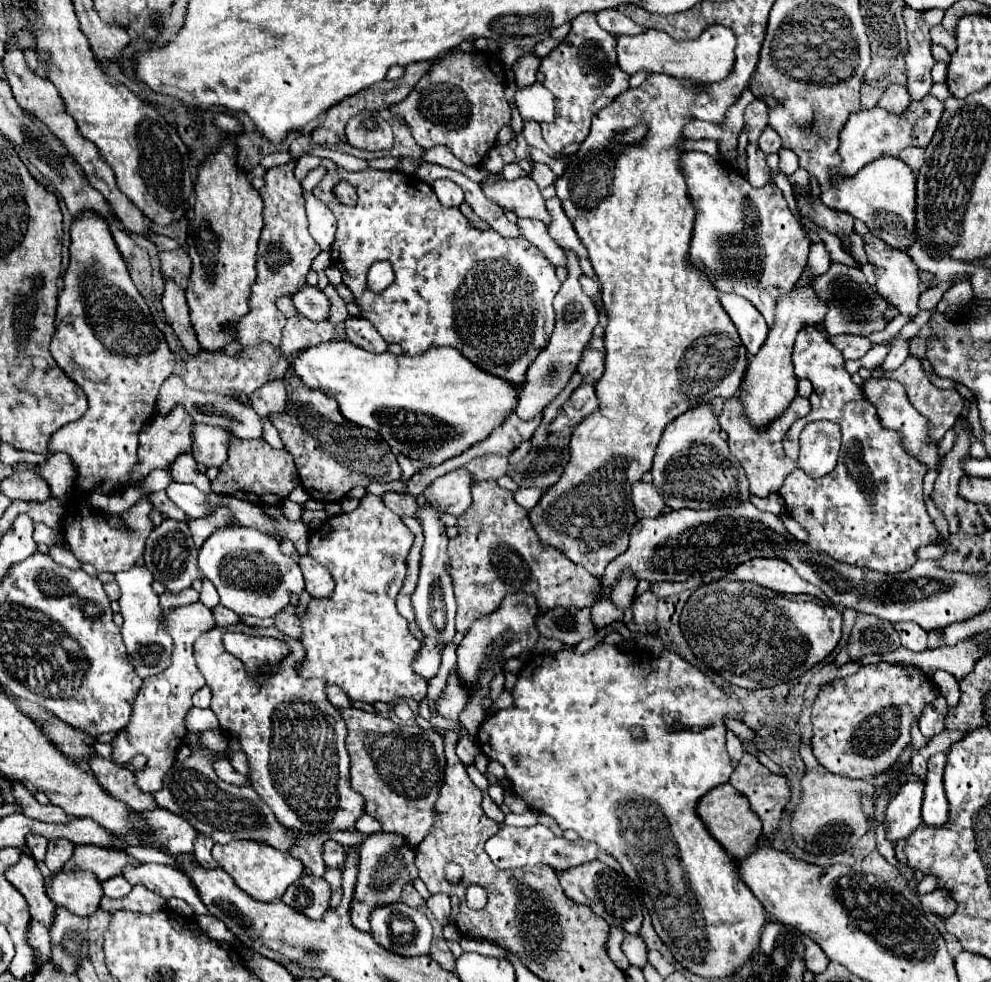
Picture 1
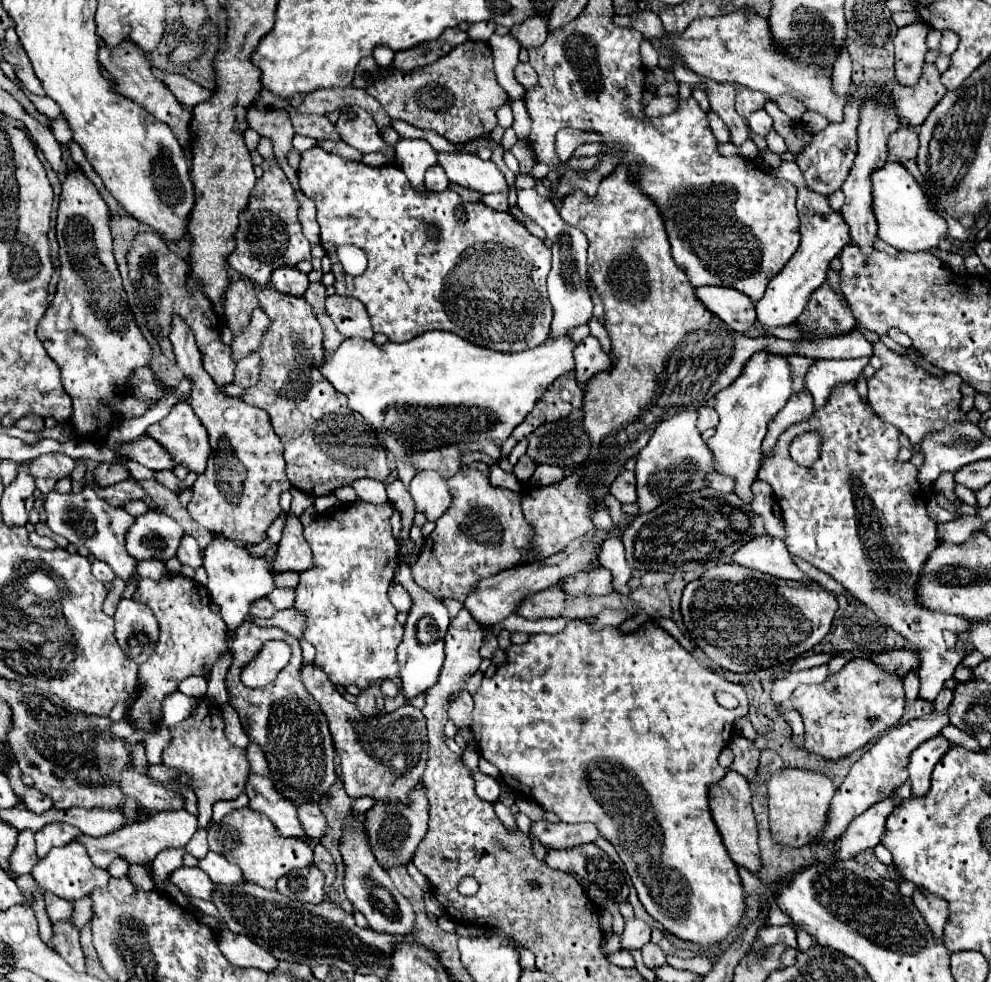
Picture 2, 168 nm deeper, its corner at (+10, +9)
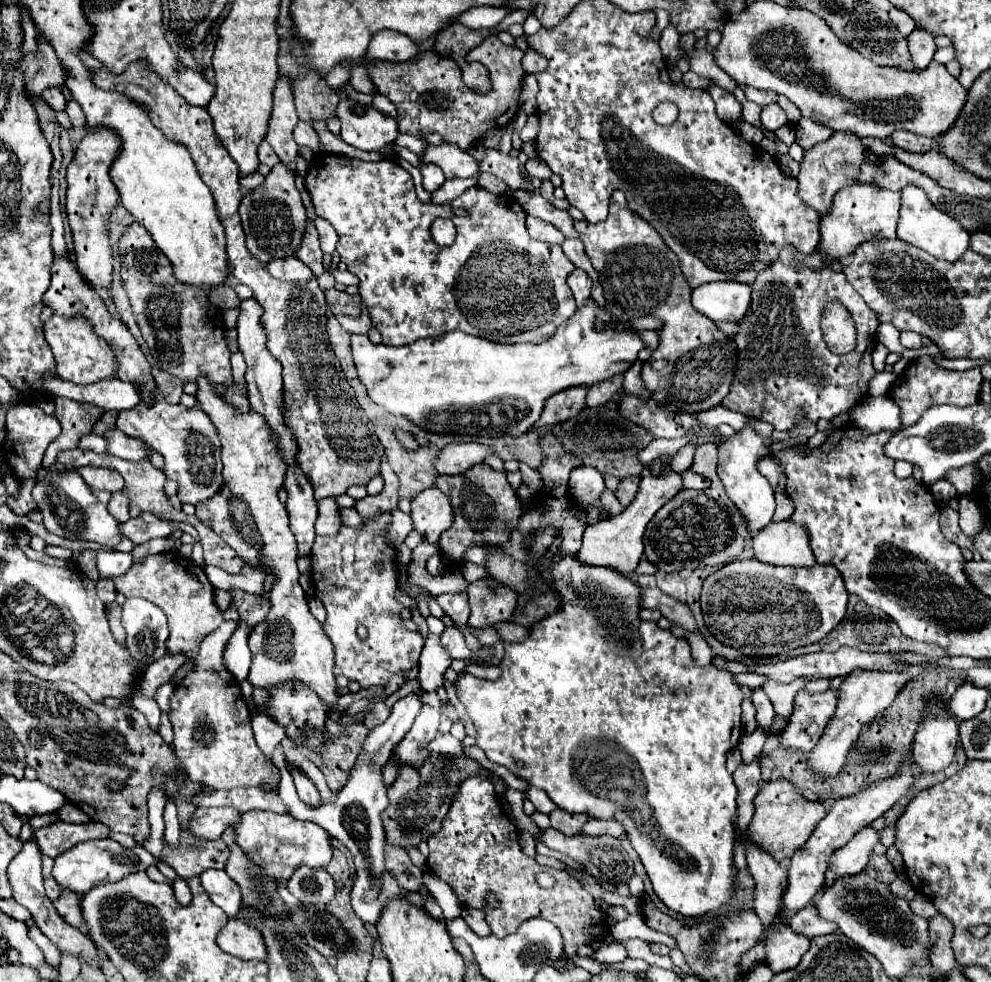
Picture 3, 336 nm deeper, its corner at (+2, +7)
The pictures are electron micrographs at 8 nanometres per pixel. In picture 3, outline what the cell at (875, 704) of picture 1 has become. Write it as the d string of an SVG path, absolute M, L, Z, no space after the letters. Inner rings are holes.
M802 689L796 695L794 713L788 719L786 727L778 733L778 741L782 747L796 747L804 753L812 751L812 747L818 743L820 735L826 729L828 717L834 715L838 703L836 691L824 691L810 695L806 689Z

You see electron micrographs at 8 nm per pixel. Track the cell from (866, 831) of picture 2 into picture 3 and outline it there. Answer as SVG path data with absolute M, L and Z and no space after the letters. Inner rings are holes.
M864 827L864 831L858 831L854 839L850 839L844 847L836 849L830 857L828 869L826 869L826 885L832 885L836 879L858 875L866 869L868 859L878 843L878 831L872 827Z

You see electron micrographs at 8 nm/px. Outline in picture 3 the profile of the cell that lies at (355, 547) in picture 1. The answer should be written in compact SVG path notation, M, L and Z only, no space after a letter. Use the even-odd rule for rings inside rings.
M390 513L364 521L362 529L340 527L336 537L316 537L310 551L316 595L324 603L324 633L334 645L334 673L358 681L362 687L384 687L392 673L410 671L420 657L424 639L402 627L402 605L396 601L398 559L384 541ZM364 625L368 637L360 639L356 629Z

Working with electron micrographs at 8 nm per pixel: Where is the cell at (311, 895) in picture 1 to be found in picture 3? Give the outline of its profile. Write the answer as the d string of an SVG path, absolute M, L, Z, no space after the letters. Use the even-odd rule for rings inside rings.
M300 867L300 871L286 881L286 887L306 905L326 905L336 893L334 879L328 871L310 867Z

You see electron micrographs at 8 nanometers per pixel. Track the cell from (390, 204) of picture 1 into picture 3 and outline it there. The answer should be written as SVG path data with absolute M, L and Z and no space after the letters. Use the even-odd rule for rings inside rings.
M320 153L316 155L312 161L312 165L308 167L308 175L306 175L306 189L310 191L314 209L318 217L324 217L338 233L340 241L338 241L338 253L342 257L342 261L348 265L348 271L358 275L360 279L360 297L368 309L368 315L372 319L372 325L382 333L382 343L384 345L408 345L416 339L426 339L426 337L440 337L448 331L460 329L468 335L476 335L476 337L484 337L496 343L542 343L544 339L548 339L552 335L552 331L556 331L556 327L564 321L568 321L574 311L576 311L576 299L566 283L568 275L576 269L574 263L564 255L560 245L552 245L552 243L542 243L542 241L532 241L528 231L526 231L526 211L522 209L522 205L514 199L514 195L494 195L490 191L484 191L480 187L472 187L468 191L464 191L460 197L456 197L450 203L422 203L416 197L414 191L414 181L412 175L402 169L396 161L360 161L360 159L350 159L344 155L332 155L332 153ZM454 207L462 207L466 211L466 217L458 217L452 213ZM436 217L448 217L454 221L456 225L456 241L448 247L440 247L432 241L430 235L430 225Z

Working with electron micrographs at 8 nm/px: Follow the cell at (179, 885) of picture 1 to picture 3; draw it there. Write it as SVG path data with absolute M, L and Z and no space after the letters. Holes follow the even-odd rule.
M204 871L202 875L202 885L208 891L210 899L224 909L224 913L228 917L236 917L242 905L242 895L240 889L236 887L236 883L232 883L232 879L228 879L226 871Z

